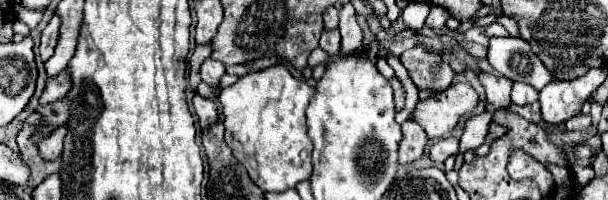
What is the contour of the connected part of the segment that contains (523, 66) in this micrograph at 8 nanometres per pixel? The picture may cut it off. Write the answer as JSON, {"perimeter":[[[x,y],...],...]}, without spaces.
{"perimeter":[[[490,38],[488,62],[502,76],[514,82],[526,82],[536,90],[542,90],[554,80],[554,74],[550,74],[522,38]]]}

